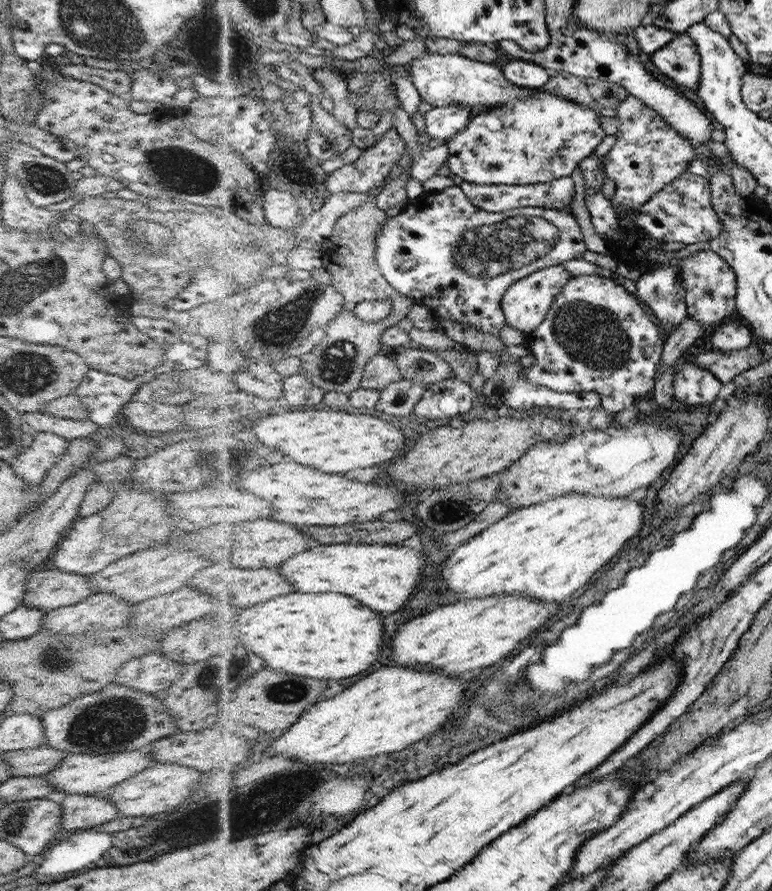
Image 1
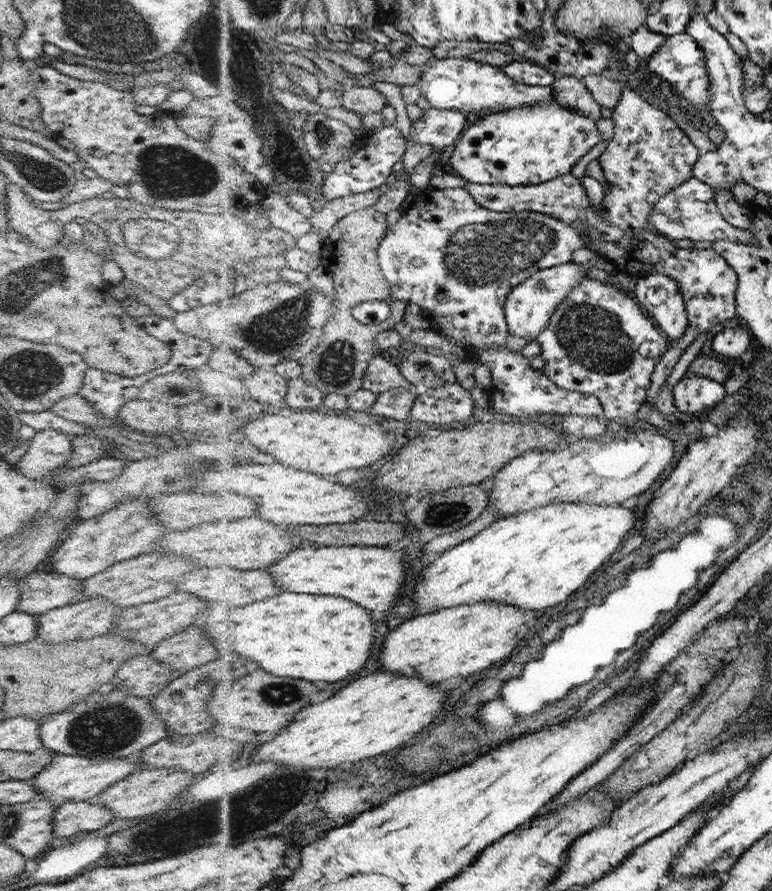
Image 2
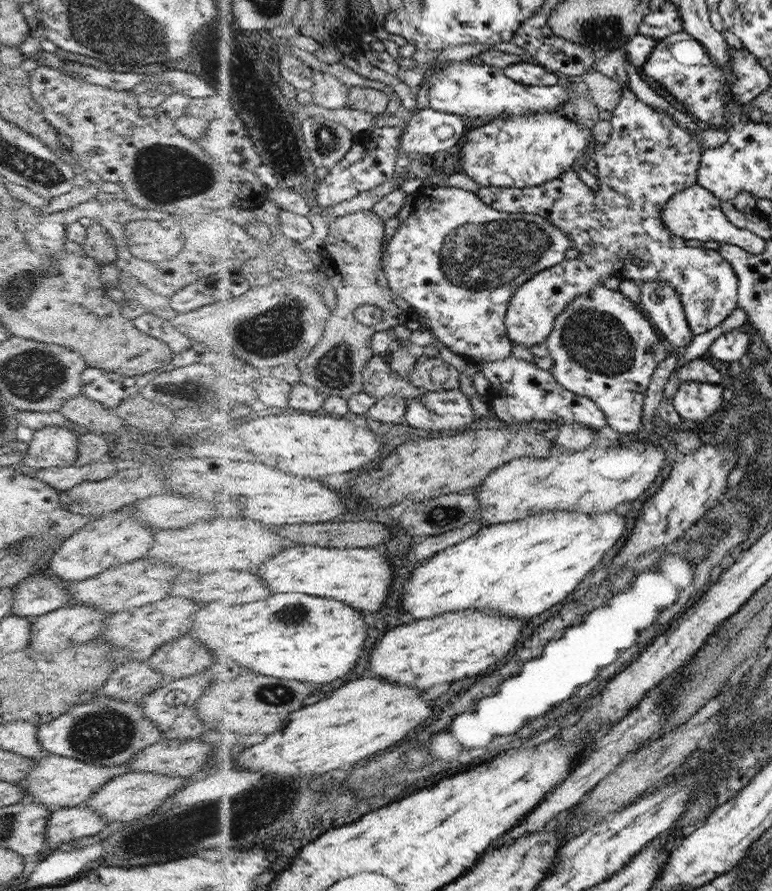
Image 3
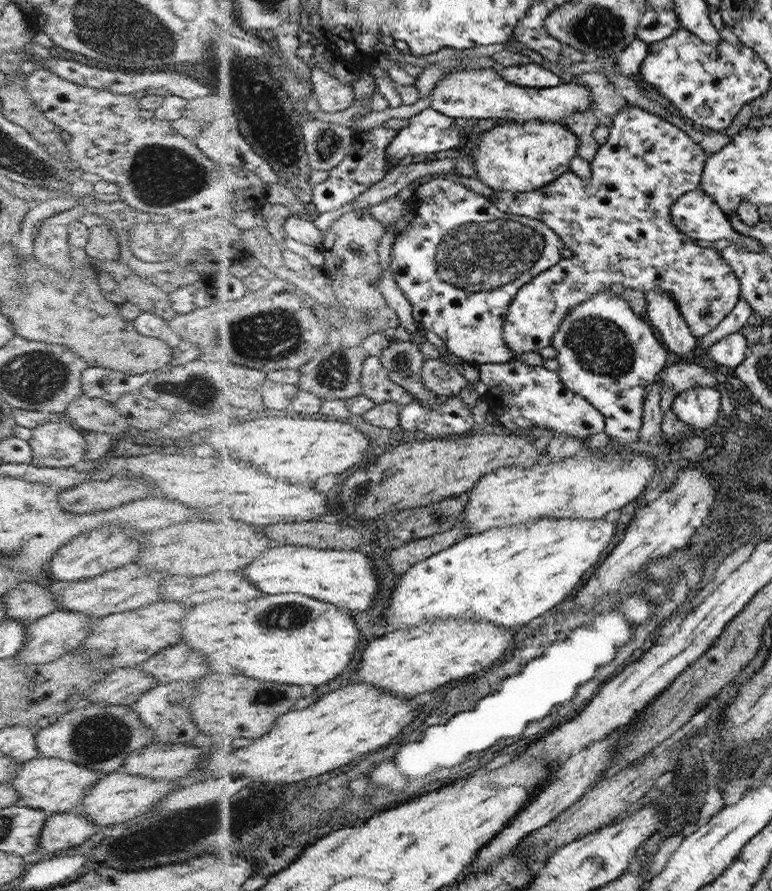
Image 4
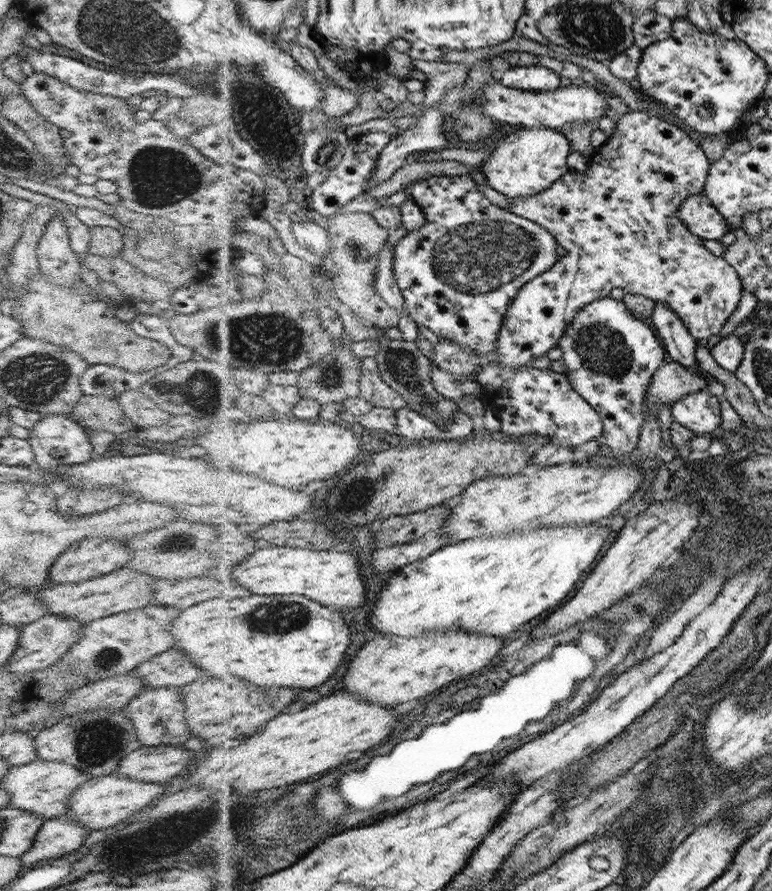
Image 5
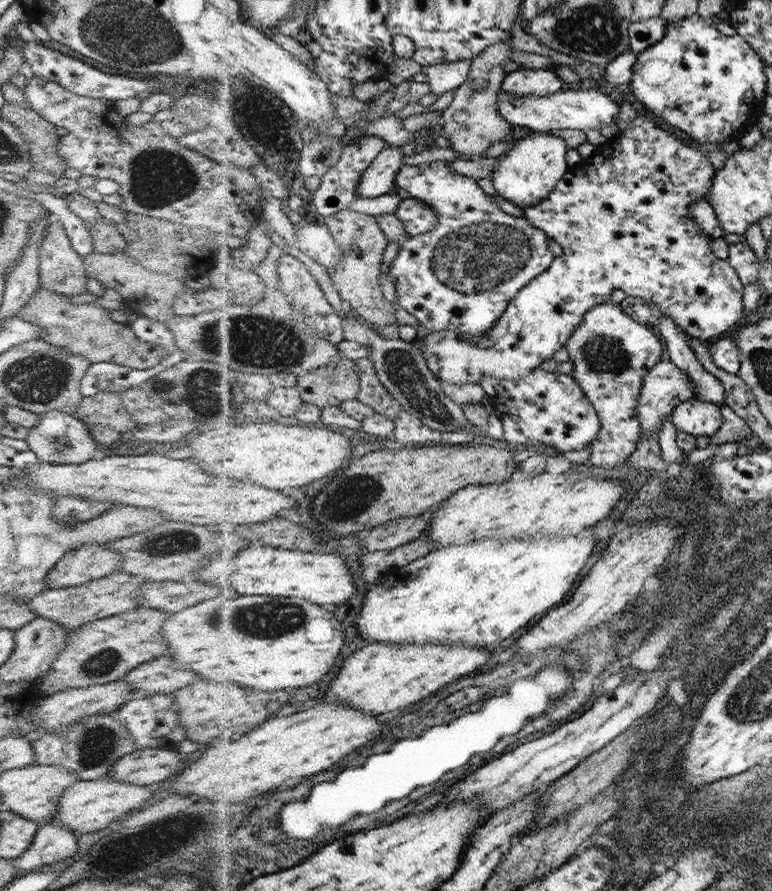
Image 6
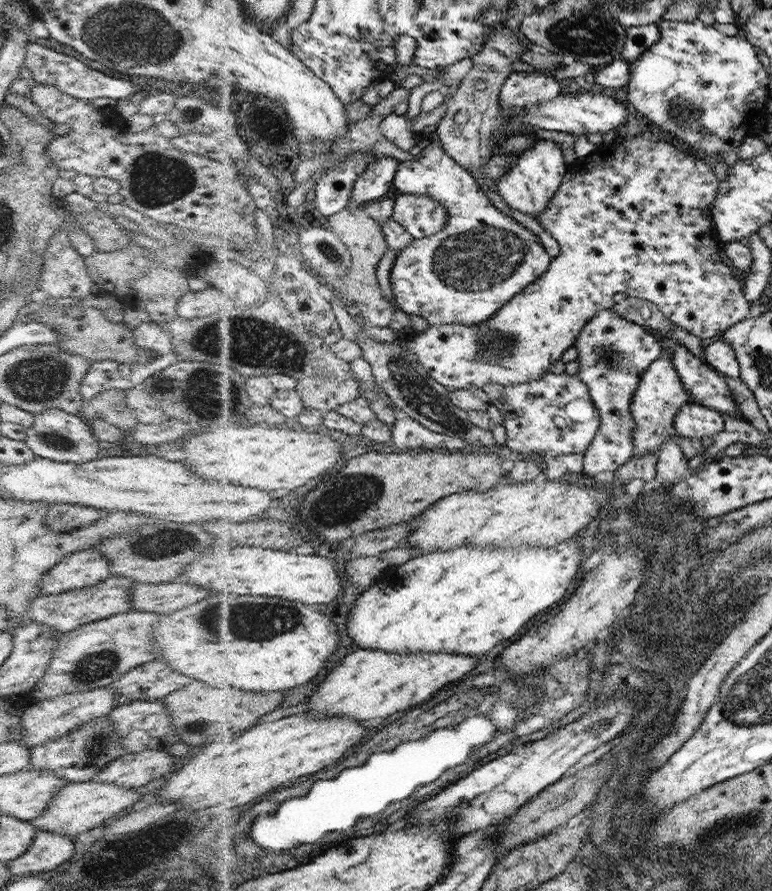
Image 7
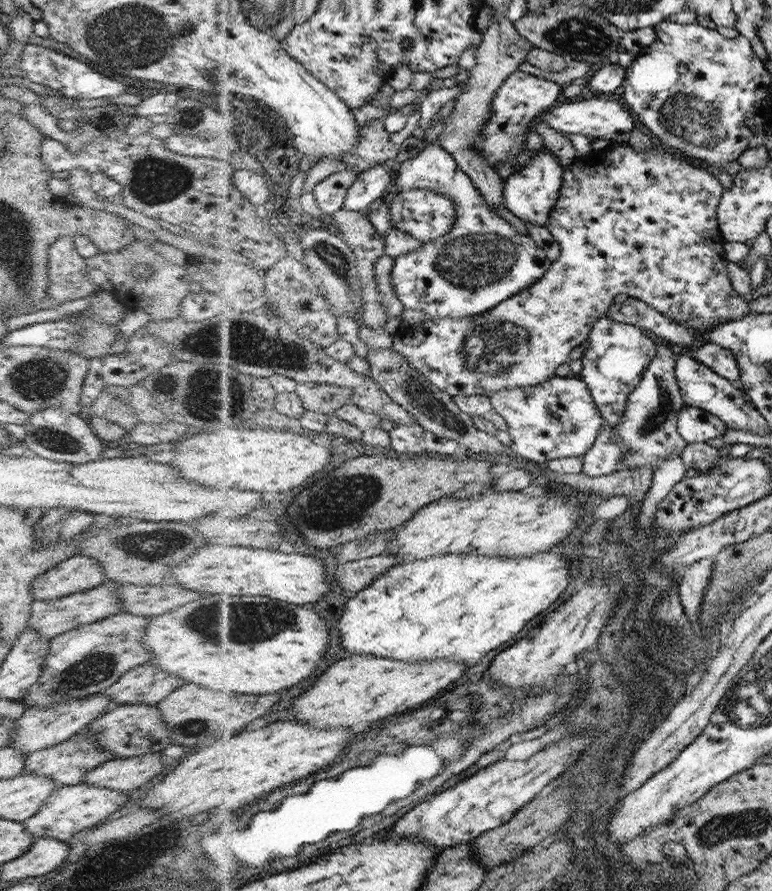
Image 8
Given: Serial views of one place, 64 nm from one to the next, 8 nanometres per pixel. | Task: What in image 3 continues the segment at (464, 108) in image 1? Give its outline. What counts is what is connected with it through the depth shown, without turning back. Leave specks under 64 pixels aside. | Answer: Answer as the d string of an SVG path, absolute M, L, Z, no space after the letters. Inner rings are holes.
M431 106L409 118L400 147L404 154L424 153L429 157L446 150L455 152L467 129L464 115L442 112Z

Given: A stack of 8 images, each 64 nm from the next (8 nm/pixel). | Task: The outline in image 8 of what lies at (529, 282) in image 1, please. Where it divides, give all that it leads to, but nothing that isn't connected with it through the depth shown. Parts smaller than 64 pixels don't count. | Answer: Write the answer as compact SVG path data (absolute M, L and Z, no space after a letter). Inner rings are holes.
M623 144L620 147L608 147L607 150L595 151L588 154L586 158L579 157L573 166L565 168L562 192L560 192L559 199L551 212L550 219L547 220L547 229L558 242L561 251L558 259L548 267L547 274L539 282L527 288L526 291L519 292L511 299L503 300L498 306L492 308L492 311L466 319L429 318L421 325L413 327L410 337L408 335L395 337L393 346L400 353L406 355L412 361L412 365L422 370L422 373L428 377L429 382L450 392L452 396L482 395L488 394L488 391L515 389L516 387L532 388L538 383L548 382L548 379L556 375L558 366L568 362L568 353L588 342L588 335L590 335L595 321L602 317L606 310L614 304L613 300L617 294L628 294L631 298L643 300L674 323L690 330L697 329L702 333L712 331L717 325L725 324L725 321L734 321L748 315L751 312L748 298L738 295L732 281L730 281L730 277L726 274L726 266L724 266L725 250L722 250L723 236L718 232L714 232L714 230L718 230L716 218L717 208L724 192L722 184L708 168L705 169L682 156L676 157L675 152L672 155L666 149L666 147L664 149L652 144L652 148L642 151L640 148Z

